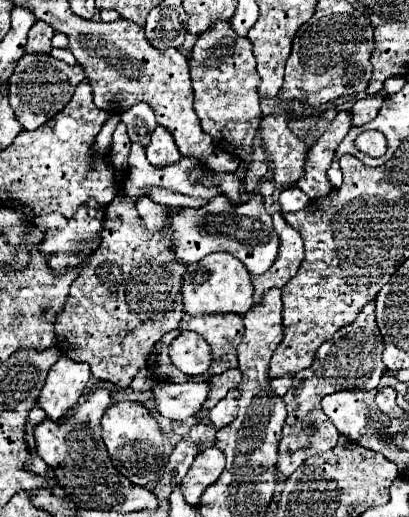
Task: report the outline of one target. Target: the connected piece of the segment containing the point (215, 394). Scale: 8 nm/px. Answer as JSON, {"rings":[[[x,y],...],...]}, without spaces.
{"rings":[[[230,368],[230,370],[222,372],[222,374],[212,376],[210,378],[212,390],[210,390],[210,394],[208,394],[206,402],[204,402],[204,408],[214,408],[232,388],[236,388],[240,384],[240,380],[242,380],[242,374],[240,374],[238,368]]]}

